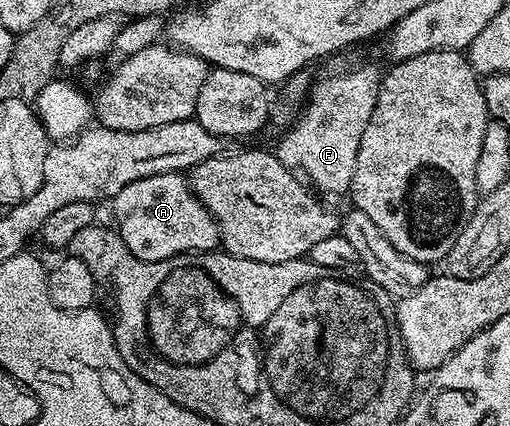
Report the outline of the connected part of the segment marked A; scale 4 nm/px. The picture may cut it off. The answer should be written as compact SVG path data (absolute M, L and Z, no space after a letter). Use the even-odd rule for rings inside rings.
M180 172L161 173L153 177L141 177L133 185L125 185L113 200L115 206L114 230L118 231L121 241L129 245L129 253L141 261L165 261L165 257L185 255L189 251L214 251L220 246L219 226L215 218L205 209L205 205L191 192L191 184Z

